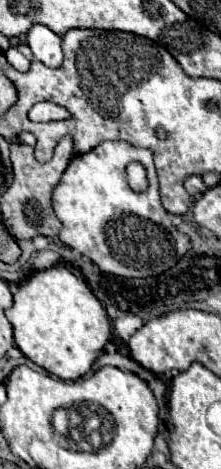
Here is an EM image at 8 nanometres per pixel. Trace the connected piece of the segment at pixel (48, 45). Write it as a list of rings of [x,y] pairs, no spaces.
[[[33,24],[27,34],[27,44],[35,56],[35,60],[41,60],[49,68],[57,68],[63,62],[63,50],[61,50],[61,36],[49,30],[43,24]]]

